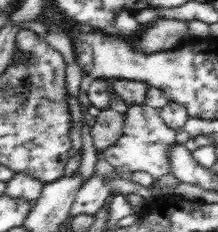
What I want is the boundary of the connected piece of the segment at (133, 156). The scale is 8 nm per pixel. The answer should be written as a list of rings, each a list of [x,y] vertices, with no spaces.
[[[130,105],[127,108],[122,136],[109,146],[103,154],[108,164],[115,168],[115,172],[130,174],[142,171],[152,175],[155,180],[170,174],[170,161],[168,161],[168,148],[176,141],[176,133],[160,116],[160,109],[144,105]]]

